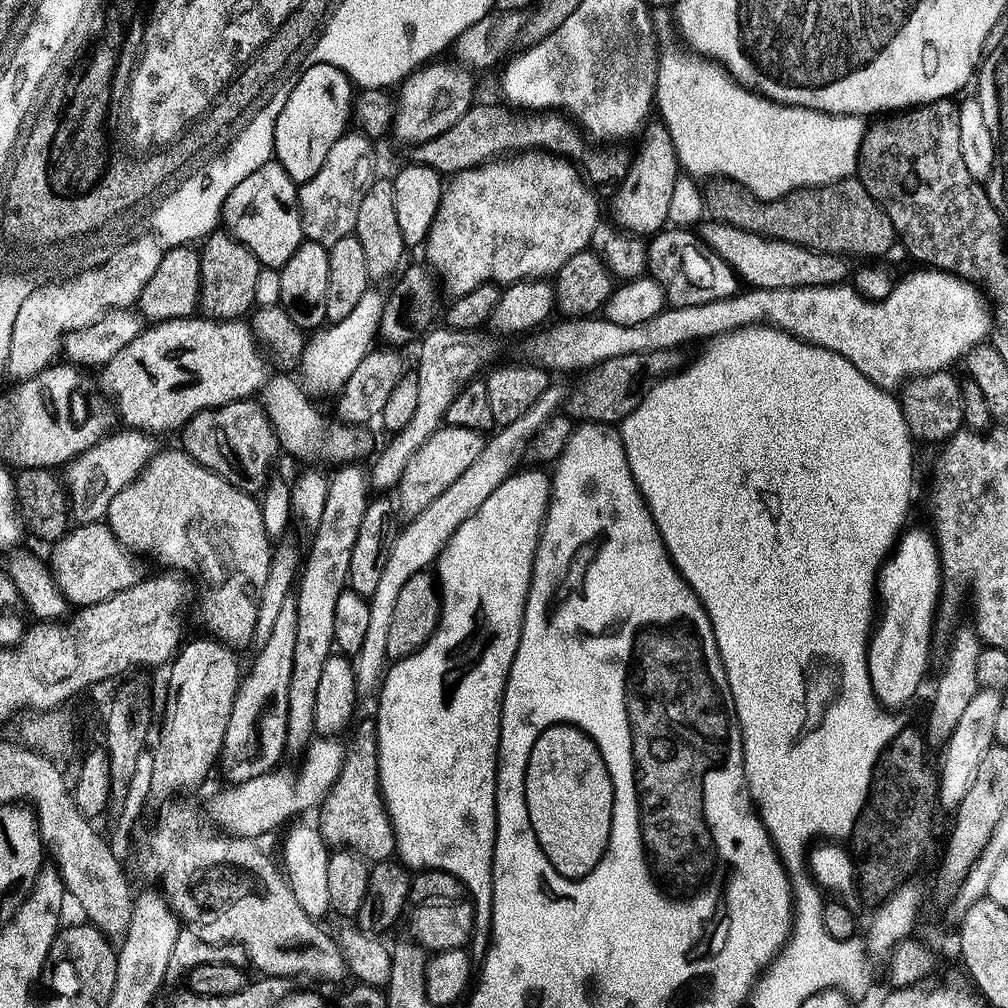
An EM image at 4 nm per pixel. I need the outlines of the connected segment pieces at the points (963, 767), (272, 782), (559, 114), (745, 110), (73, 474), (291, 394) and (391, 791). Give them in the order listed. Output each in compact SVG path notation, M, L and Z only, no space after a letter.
M984 686L977 689L976 694L970 698L970 702L962 710L957 725L944 745L942 770L939 769L937 783L937 801L943 809L946 807L948 810L954 810L961 804L962 798L966 796L971 783L974 782L975 775L978 774L979 763L993 747L996 737L995 715L998 714L1001 695L1001 691L997 688Z
M316 738L303 749L304 761L292 777L288 772L271 770L243 780L240 784L232 784L224 788L212 801L208 808L225 824L229 833L249 838L260 838L263 832L276 828L287 816L295 812L304 812L307 808L315 809L327 795L328 789L336 780L344 764L346 748L336 738Z
M473 103L472 107L466 110L466 114L462 114L462 118L458 118L458 122L454 122L448 130L443 132L444 148L446 151L452 152L452 160L457 164L455 166L457 169L471 168L504 153L515 154L521 150L543 150L565 158L580 156L579 163L582 165L587 179L593 185L612 184L611 186L616 186L626 178L630 163L629 153L615 152L612 149L615 147L612 146L584 148L583 142L580 141L581 133L578 131L577 125L563 111L513 110L507 103L499 103Z
M695 50L665 51L660 57L656 79L655 107L667 125L680 159L681 169L692 176L736 180L764 202L776 202L802 188L819 188L836 180L849 179L857 171L866 127L858 116L819 112L793 104L780 104L745 88L723 64Z
M121 427L105 434L94 446L90 446L67 465L66 488L73 501L81 500L88 507L88 516L100 518L105 515L110 502L130 482L134 482L140 471L158 451L157 437L138 428Z
M273 373L266 382L274 402L272 409L273 428L279 438L279 447L296 458L306 460L308 464L318 464L330 460L352 462L364 452L364 436L359 427L345 426L343 423L328 424L323 414L312 404L311 397L303 385L293 376Z
M520 471L508 475L494 494L454 530L436 557L434 576L441 599L440 621L418 651L399 657L393 663L396 665L385 671L378 688L380 705L374 713L380 792L394 826L395 855L409 870L440 868L457 876L465 886L470 886L471 903L484 918L492 915L500 705L504 703L504 687L518 650L540 527L552 499L552 481L547 471Z

